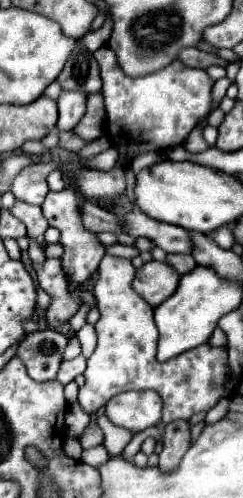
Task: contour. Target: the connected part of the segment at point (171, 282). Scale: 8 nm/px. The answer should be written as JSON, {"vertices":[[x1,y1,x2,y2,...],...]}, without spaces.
{"vertices":[[150,260,136,272,132,288,152,308,156,308,156,306,160,306,166,298,170,298,176,292,178,280,180,280,180,274,174,272,168,264]]}

